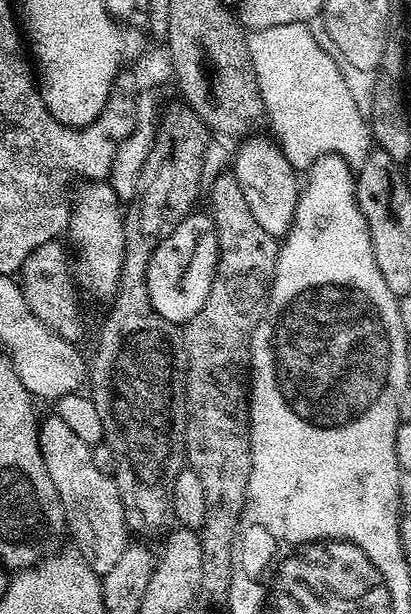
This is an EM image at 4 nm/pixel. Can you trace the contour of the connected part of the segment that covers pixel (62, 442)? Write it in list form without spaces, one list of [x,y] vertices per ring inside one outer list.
[[[55,412],[38,426],[40,451],[54,480],[54,488],[64,509],[64,524],[67,533],[72,533],[71,545],[90,564],[95,574],[103,575],[114,568],[115,562],[130,545],[128,521],[124,515],[124,505],[112,474],[104,474],[92,463],[92,446],[83,443],[74,431]]]

